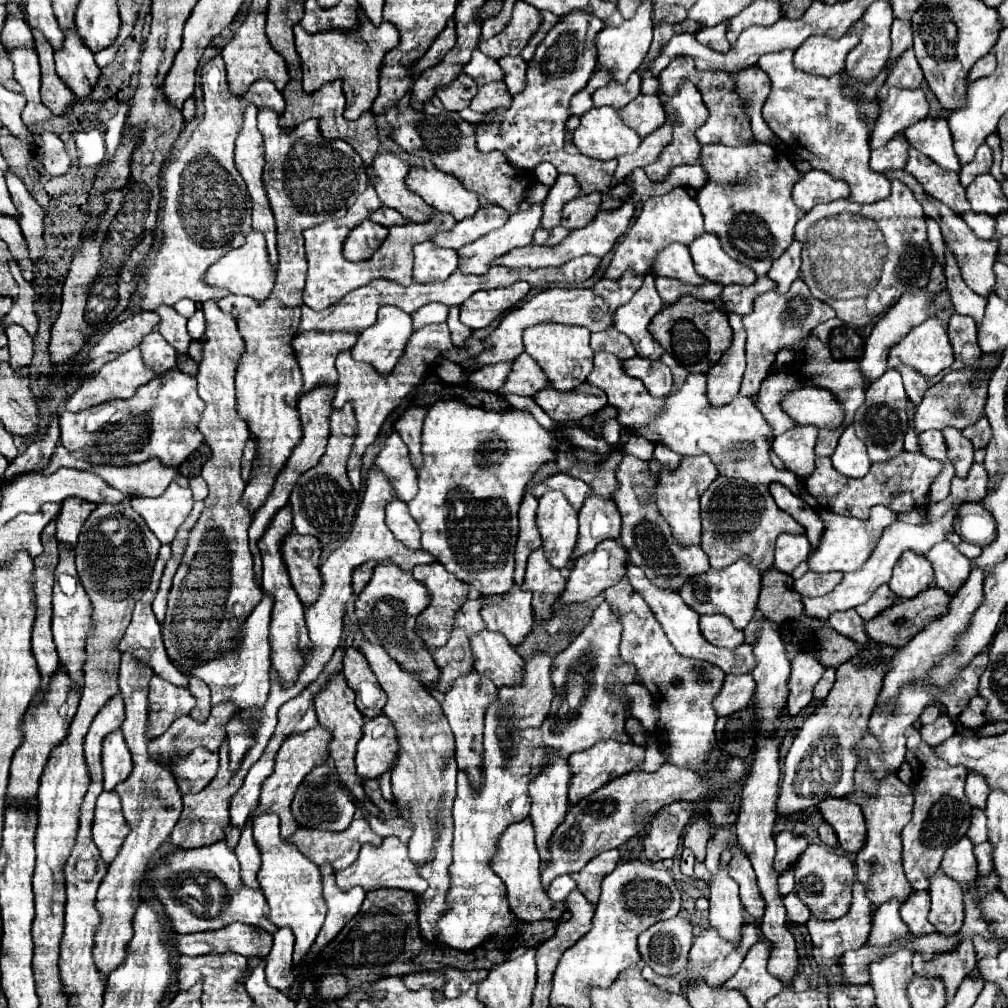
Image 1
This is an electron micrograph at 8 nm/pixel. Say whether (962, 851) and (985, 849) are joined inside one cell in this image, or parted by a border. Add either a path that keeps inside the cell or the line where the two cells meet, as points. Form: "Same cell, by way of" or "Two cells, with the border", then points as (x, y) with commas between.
Two cells, with the border (974, 844), (973, 852), (974, 857), (976, 857), (977, 861), (977, 870), (979, 877)

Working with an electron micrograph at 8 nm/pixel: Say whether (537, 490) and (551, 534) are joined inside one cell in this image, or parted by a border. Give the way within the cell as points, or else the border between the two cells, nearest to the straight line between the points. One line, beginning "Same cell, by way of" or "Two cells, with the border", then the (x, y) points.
Two cells, with the border (537, 498), (540, 498), (548, 491), (556, 490), (562, 492), (568, 503), (578, 512)

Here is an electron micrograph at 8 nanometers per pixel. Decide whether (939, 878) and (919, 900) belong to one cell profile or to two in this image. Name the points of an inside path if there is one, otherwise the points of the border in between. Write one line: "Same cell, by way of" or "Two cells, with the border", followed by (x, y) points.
Two cells, with the border (928, 890), (931, 897), (931, 909), (929, 912), (929, 920), (930, 923), (934, 925), (935, 932)

